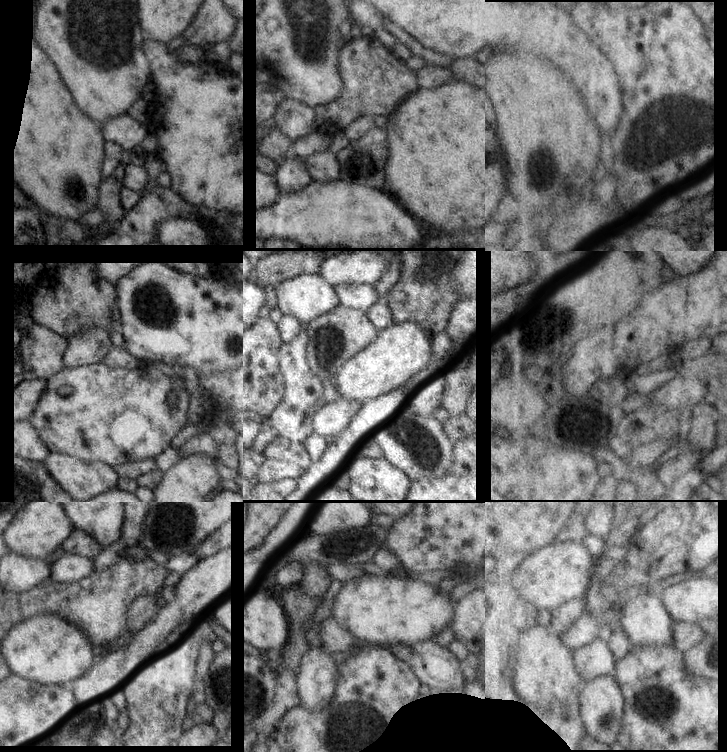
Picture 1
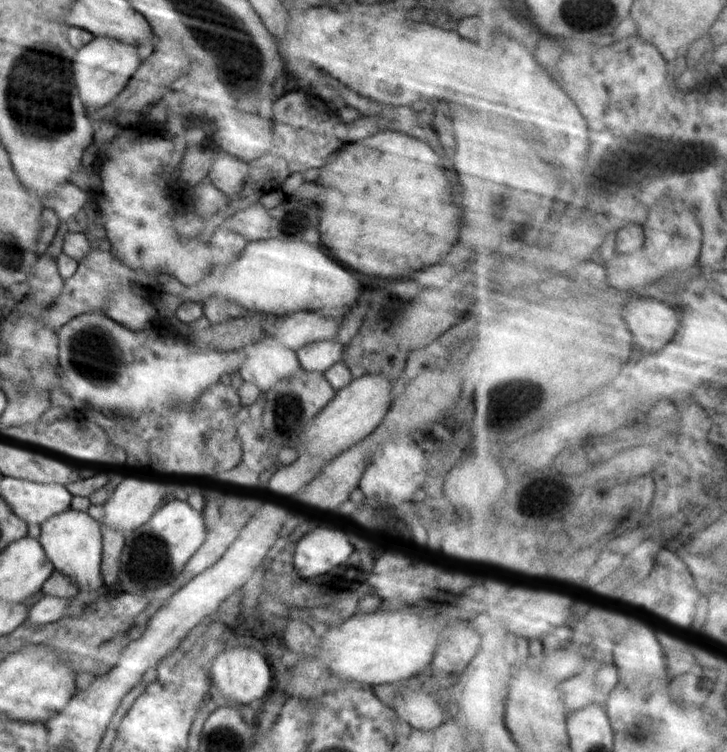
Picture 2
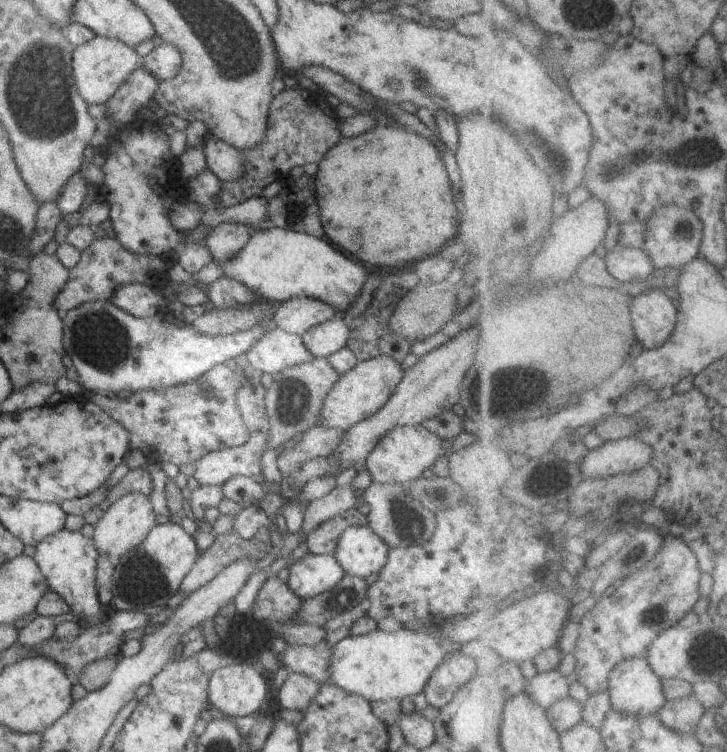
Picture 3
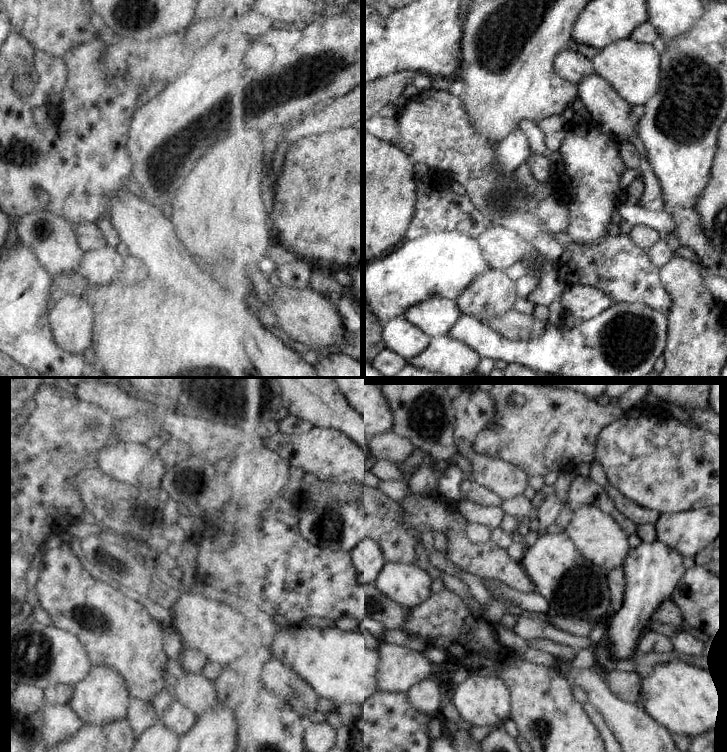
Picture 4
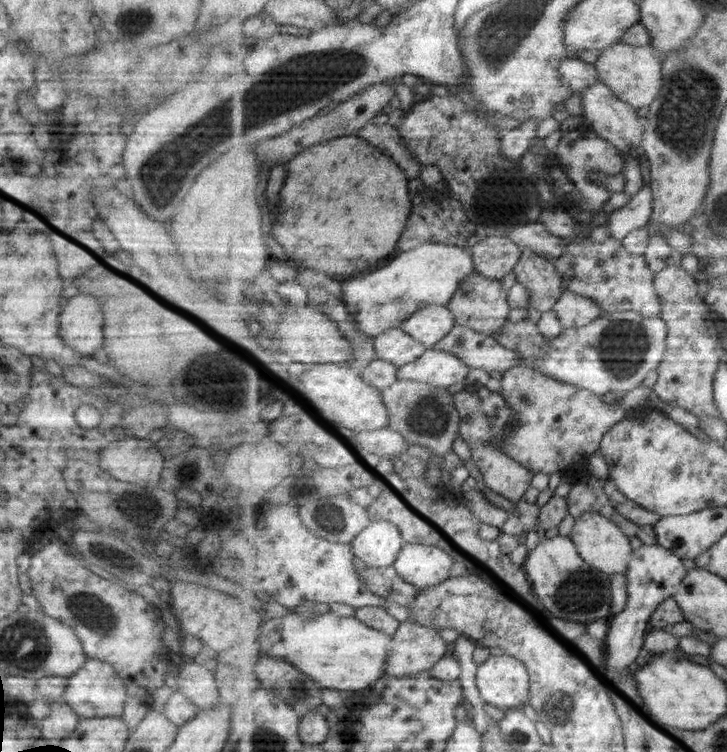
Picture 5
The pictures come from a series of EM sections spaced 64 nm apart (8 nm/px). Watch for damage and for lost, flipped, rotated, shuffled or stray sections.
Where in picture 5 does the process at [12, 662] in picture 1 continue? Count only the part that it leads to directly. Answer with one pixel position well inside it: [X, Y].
[684, 694]

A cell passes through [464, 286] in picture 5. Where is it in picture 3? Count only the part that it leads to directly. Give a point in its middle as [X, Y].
[224, 293]

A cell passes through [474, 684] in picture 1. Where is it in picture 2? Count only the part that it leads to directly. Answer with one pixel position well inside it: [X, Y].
[446, 744]

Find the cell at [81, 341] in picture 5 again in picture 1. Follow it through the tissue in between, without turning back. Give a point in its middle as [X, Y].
[685, 251]

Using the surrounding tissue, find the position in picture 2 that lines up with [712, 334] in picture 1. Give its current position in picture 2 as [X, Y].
[678, 401]

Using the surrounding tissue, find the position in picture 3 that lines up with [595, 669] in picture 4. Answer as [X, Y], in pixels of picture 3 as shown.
[123, 660]

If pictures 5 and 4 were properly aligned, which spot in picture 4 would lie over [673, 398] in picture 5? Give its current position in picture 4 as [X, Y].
[672, 398]

